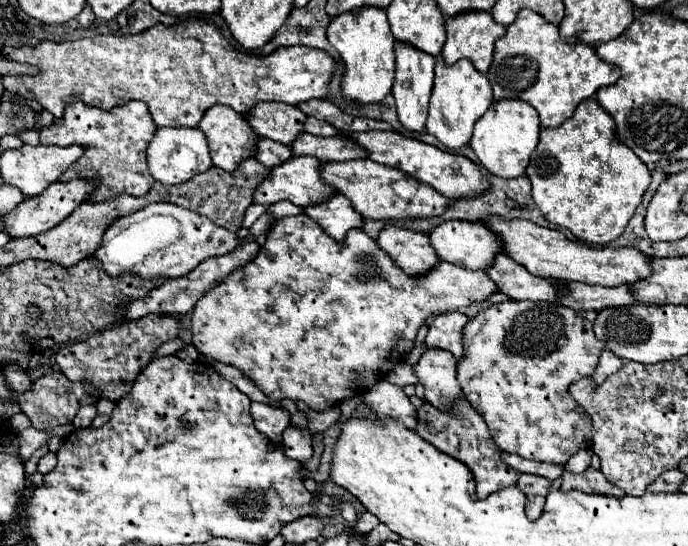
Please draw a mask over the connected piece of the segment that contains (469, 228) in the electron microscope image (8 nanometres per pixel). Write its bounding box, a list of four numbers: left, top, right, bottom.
[429,221,503,269]

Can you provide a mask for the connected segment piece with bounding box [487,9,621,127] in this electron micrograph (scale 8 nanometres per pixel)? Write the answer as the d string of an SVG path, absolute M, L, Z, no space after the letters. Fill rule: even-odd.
M523 9L507 27L507 33L495 41L495 57L487 79L493 85L495 101L527 101L537 109L543 127L559 127L563 121L573 117L581 101L593 97L601 87L613 85L619 75L619 67L611 67L609 63L601 61L595 53L595 47L583 41L563 39L557 25L545 21L545 17L531 9Z

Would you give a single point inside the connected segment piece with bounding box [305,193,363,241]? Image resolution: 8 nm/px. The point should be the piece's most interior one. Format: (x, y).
(336, 215)

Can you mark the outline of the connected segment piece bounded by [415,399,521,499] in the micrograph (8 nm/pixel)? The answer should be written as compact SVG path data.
M465 399L457 401L455 409L447 411L447 413L441 413L439 409L435 409L429 403L421 405L415 431L425 441L435 445L439 451L451 455L453 459L457 459L469 467L469 471L473 473L473 479L475 479L475 493L479 499L485 499L487 495L491 495L495 491L501 491L505 487L515 485L519 475L521 475L517 469L509 469L503 463L501 451L495 445L495 441L489 437L489 429L485 425L485 421L479 417L479 413L473 411L473 407Z

